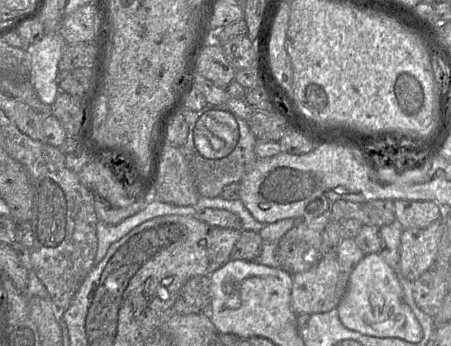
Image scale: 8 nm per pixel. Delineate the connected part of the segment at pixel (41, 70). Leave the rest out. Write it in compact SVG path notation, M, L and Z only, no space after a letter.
M58 30L46 32L40 41L25 49L29 57L29 81L41 102L48 106L60 92L58 63L66 45Z

